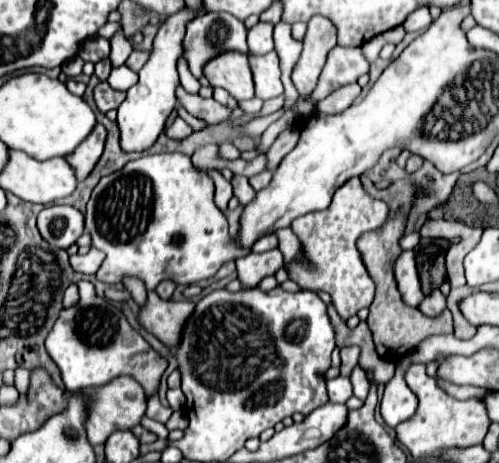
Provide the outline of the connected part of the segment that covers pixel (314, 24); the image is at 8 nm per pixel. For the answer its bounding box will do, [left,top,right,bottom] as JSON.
[291,16,337,96]

